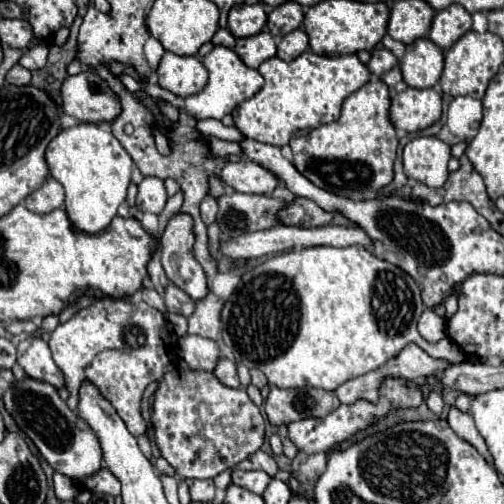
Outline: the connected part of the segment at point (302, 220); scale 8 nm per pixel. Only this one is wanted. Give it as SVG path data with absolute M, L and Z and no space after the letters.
M294 198L282 210L278 210L278 220L284 226L304 226L304 228L318 228L332 222L332 214L324 212L316 202L308 198Z

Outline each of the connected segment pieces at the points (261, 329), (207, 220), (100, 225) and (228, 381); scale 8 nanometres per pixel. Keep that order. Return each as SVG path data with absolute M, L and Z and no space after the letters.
M312 246L312 248L296 248L296 250L288 250L282 252L278 256L268 258L266 262L254 266L252 270L244 272L240 278L238 288L232 292L232 296L226 300L224 308L222 308L222 340L224 344L230 348L234 360L238 364L244 364L248 368L258 368L266 374L268 382L272 386L278 388L302 388L302 386L314 386L314 388L324 388L324 390L336 390L340 384L362 376L366 372L372 372L376 368L380 368L382 364L386 364L390 358L394 358L406 344L410 342L418 342L418 346L422 346L422 350L426 350L430 356L434 358L450 358L450 362L464 362L464 352L460 350L457 344L454 344L448 337L443 338L437 343L426 342L418 330L418 318L424 310L422 298L420 298L420 286L398 266L376 258L372 252L368 252L364 246L348 246L348 248L334 248L334 246Z
M204 198L202 204L200 204L200 216L202 216L202 222L208 226L216 220L216 212L218 212L218 204L214 198Z
M84 122L62 130L46 148L46 162L52 178L66 190L66 214L76 230L96 234L104 230L126 200L126 190L132 174L132 158L114 138L110 130L100 124Z
M220 358L218 366L214 368L214 376L228 388L240 388L238 382L238 372L236 372L236 364L228 358Z

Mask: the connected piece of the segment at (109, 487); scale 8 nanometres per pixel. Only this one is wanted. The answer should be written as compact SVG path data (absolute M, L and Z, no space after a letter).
M100 468L96 474L92 474L86 480L82 480L82 488L90 490L90 492L104 492L104 494L110 494L110 496L120 494L118 478L114 478L110 474L110 470L106 470L106 468Z

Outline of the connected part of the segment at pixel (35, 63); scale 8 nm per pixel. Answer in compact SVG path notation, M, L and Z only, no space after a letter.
M38 42L24 52L24 56L20 58L20 64L28 70L36 70L36 68L44 68L46 58L48 58L48 46L44 42Z

